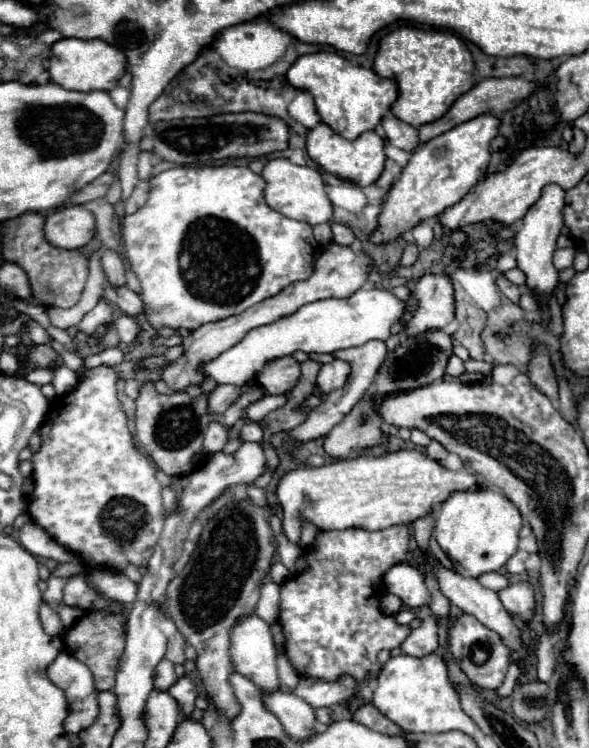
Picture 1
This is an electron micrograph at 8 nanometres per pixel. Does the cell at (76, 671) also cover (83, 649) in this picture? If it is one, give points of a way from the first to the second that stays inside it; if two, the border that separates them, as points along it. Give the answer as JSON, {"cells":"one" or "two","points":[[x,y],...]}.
{"cells":"two","points":[[66,650],[88,666],[94,675],[95,685],[99,691]]}

